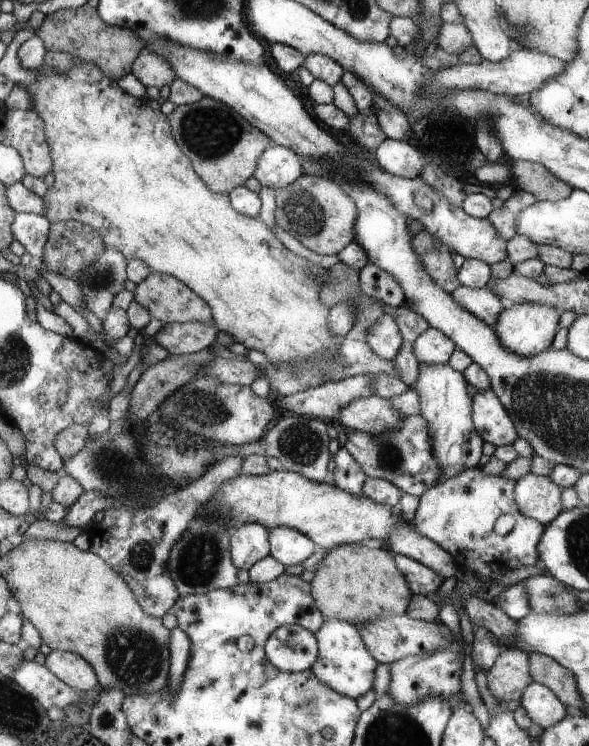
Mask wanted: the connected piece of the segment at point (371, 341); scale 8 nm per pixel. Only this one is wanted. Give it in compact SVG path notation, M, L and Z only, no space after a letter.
M387 313L382 318L378 318L374 326L370 326L370 330L366 332L365 341L384 360L395 360L405 342L397 322Z

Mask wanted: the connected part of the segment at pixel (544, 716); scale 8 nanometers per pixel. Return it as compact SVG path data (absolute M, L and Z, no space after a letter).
M537 682L530 683L526 688L521 707L528 713L530 720L543 729L561 722L567 714L566 705L562 704L553 689Z

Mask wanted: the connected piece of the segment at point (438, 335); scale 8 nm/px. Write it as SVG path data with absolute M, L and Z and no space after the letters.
M429 327L414 343L412 343L414 356L420 364L436 366L446 364L456 351L457 345L449 336L436 328Z

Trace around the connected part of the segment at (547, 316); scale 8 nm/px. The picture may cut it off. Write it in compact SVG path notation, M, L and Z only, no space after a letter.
M542 302L508 304L494 328L497 330L498 340L502 340L502 346L506 350L518 356L538 356L551 348L552 341L558 332L560 316L558 308Z

